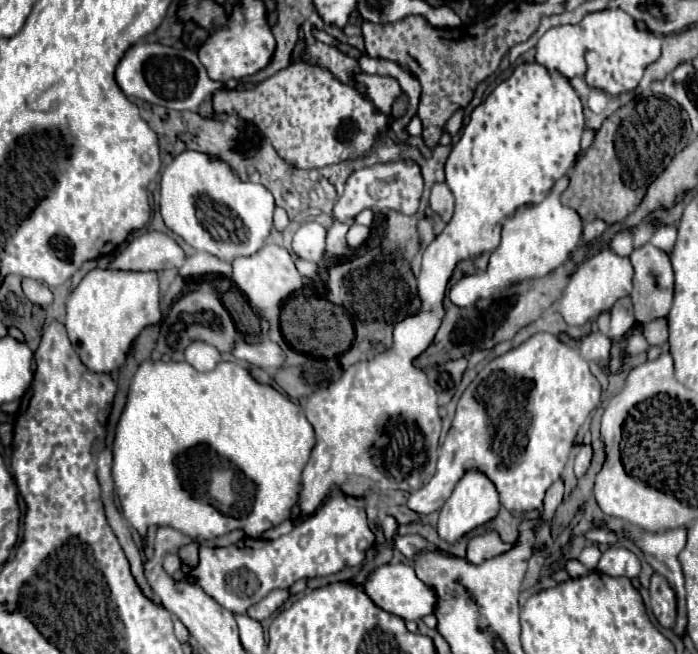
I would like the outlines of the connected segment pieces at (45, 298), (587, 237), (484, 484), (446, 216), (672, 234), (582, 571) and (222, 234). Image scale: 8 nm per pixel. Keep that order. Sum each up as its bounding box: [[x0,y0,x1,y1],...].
[[23,278,53,304],[583,220,607,242],[437,470,499,544],[429,184,455,222],[651,226,677,252],[565,558,587,578],[161,150,275,262]]

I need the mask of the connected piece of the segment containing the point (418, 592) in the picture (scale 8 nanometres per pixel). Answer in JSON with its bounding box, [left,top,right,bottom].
[363,564,435,620]

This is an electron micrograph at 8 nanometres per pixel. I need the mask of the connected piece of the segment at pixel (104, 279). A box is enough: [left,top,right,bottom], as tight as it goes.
[65,270,161,374]

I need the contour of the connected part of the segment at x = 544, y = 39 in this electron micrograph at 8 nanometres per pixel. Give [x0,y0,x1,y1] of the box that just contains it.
[535,10,661,96]

